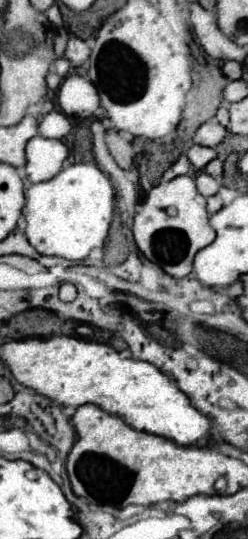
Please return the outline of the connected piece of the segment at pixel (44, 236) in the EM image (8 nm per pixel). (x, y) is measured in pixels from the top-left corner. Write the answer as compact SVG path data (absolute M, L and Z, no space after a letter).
M74 163L50 181L30 185L22 211L26 217L24 235L38 253L82 261L94 247L104 247L114 211L114 187L94 163Z

